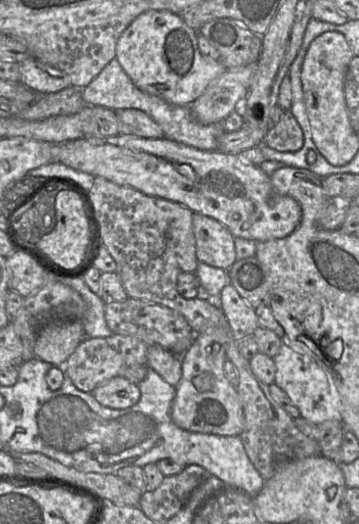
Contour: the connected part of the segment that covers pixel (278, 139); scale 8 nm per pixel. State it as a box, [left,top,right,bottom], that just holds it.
[262,109,303,151]

